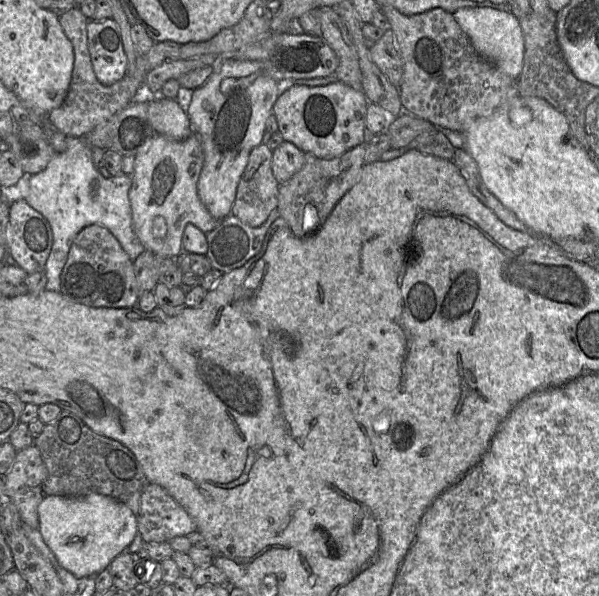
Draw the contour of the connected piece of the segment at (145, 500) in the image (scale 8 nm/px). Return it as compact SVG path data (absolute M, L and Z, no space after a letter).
M148 483L140 498L137 532L145 543L169 542L197 529L185 509L161 486Z

